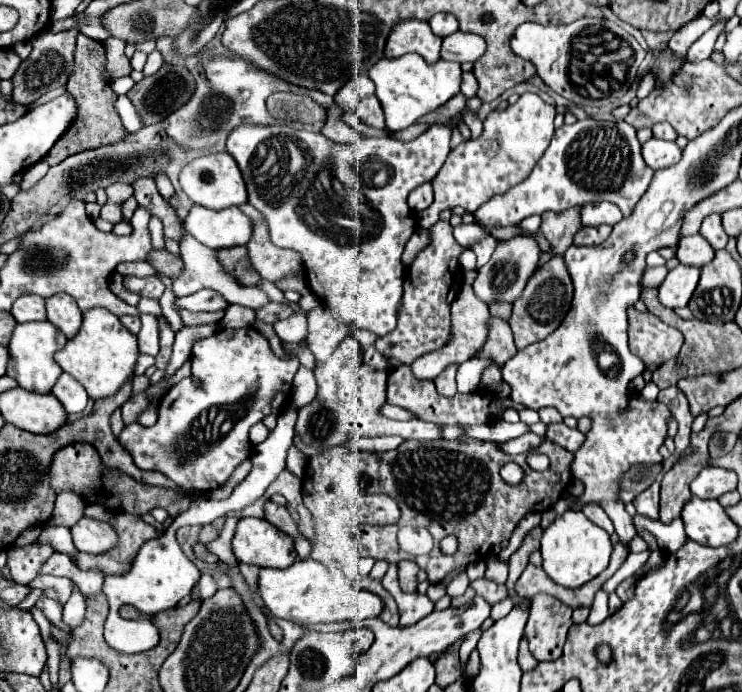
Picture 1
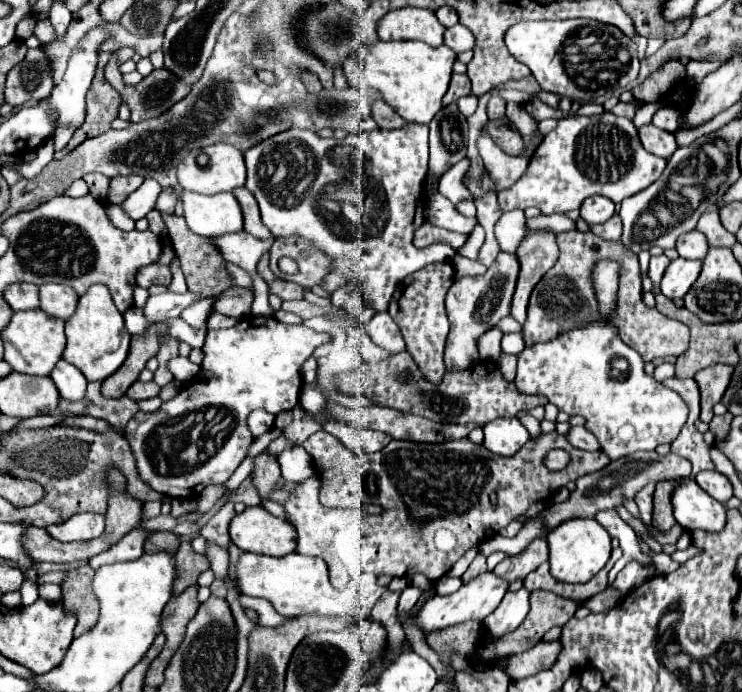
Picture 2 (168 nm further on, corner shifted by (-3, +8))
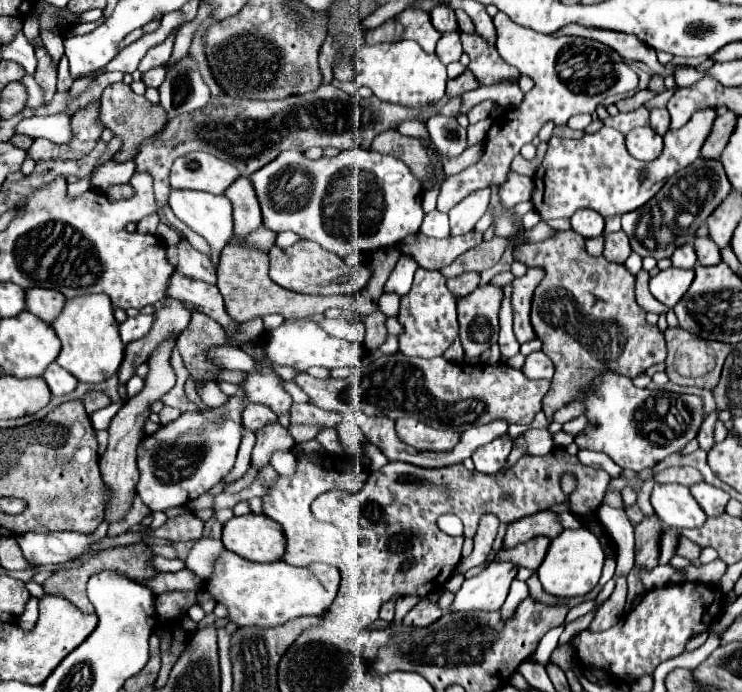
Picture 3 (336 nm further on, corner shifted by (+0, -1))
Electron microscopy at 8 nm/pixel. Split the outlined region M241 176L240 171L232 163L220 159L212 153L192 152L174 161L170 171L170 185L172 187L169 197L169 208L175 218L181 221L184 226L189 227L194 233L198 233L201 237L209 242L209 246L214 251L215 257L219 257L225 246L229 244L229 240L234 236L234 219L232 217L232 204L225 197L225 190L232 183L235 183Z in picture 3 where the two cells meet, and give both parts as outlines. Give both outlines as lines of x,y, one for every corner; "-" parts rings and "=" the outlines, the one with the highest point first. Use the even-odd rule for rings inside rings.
192,152
174,161
170,185
172,189
222,195
239,177
241,173
232,163
212,153
=
172,189
169,197
169,208
175,218
181,221
184,226
189,227
194,233
209,242
214,251
215,257
219,257
229,240
234,236
234,219
232,217
232,204
229,199
222,195
212,195
202,191

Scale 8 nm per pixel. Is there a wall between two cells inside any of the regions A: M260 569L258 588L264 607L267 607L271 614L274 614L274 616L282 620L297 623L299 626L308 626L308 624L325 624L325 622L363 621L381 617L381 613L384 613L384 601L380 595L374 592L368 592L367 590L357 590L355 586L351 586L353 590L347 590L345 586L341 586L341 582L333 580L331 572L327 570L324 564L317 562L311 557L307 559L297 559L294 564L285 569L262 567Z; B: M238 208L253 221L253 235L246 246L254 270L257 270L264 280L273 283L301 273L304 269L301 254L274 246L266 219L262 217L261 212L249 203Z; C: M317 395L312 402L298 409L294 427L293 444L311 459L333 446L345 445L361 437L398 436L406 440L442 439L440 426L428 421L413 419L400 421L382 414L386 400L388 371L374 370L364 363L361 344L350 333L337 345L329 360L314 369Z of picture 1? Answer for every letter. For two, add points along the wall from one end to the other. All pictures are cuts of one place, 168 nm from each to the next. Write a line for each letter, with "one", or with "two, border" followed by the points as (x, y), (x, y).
A: one
B: one
C: one

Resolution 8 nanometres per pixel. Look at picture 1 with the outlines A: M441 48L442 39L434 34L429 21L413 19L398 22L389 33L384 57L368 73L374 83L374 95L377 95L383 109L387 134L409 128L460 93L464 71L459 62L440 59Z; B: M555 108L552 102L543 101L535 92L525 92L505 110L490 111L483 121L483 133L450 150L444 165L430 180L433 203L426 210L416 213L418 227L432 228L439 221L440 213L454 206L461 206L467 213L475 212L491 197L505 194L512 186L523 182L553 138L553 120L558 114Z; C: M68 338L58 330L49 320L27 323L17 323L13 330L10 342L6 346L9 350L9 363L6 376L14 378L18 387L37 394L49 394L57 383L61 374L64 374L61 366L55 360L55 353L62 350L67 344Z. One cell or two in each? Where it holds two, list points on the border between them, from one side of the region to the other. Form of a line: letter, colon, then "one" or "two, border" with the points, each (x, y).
A: two, border (384, 57), (392, 58), (414, 52), (418, 53), (428, 62), (437, 61), (439, 58)
B: one
C: one

